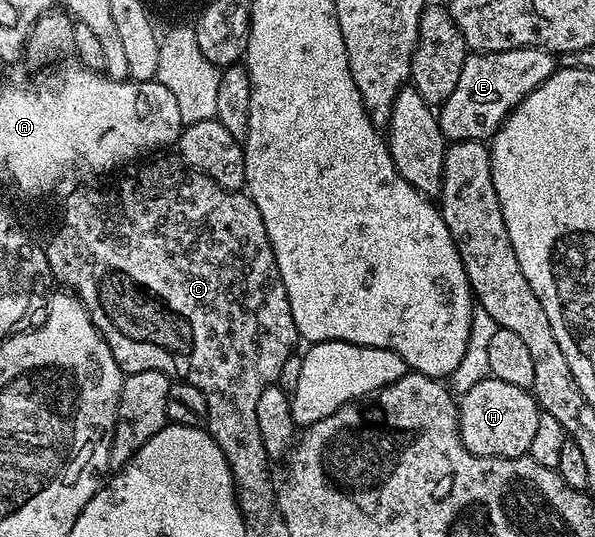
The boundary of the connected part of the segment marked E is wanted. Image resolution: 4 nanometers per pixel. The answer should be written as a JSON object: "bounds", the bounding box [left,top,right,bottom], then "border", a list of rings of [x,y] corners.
{"bounds":[437,48,556,141],"border":[[[517,48],[503,52],[475,52],[467,55],[464,70],[460,70],[460,82],[456,82],[456,90],[448,94],[448,98],[440,106],[437,113],[438,125],[447,141],[480,140],[489,141],[498,131],[510,111],[516,107],[523,98],[532,94],[532,90],[540,87],[556,67],[555,53],[546,52],[543,48]]]}

